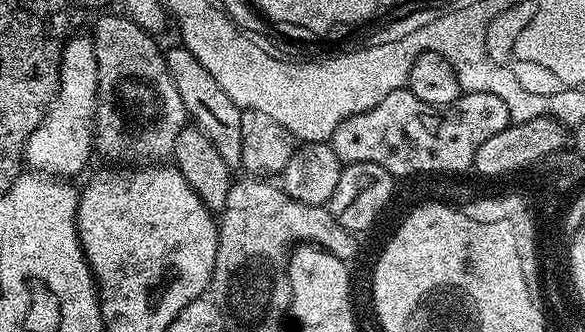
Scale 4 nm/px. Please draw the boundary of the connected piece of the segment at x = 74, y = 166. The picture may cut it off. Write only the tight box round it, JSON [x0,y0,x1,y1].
[24,36,98,179]

